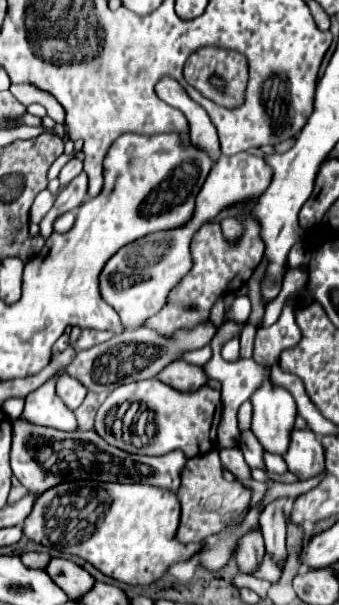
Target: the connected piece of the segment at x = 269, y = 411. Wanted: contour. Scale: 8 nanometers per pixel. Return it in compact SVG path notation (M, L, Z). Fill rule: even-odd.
M270 378L250 396L252 402L252 432L262 448L274 454L288 450L288 434L294 428L296 404L288 390L274 384Z

